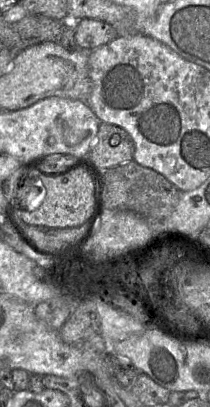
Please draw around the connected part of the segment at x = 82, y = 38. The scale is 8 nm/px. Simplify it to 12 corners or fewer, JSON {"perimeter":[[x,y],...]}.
{"perimeter":[[101,20],[76,22],[77,48],[94,50],[118,37]]}

